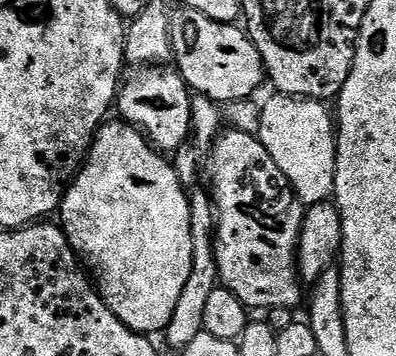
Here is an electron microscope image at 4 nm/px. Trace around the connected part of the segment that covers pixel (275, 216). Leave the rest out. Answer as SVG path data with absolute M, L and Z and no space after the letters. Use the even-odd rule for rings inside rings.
M229 130L218 134L213 153L213 190L217 232L213 240L220 285L235 292L250 311L302 305L302 279L297 272L297 245L305 223L306 205L297 198L256 133Z

